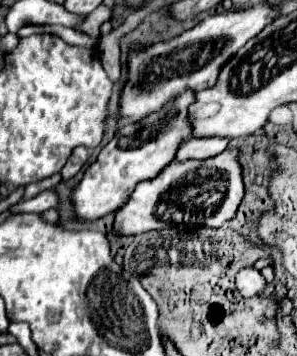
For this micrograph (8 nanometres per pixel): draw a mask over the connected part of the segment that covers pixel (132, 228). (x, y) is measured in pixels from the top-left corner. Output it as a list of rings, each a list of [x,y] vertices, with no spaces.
[[[225,150],[205,162],[171,162],[157,178],[153,178],[153,182],[141,182],[141,186],[133,190],[129,202],[115,212],[113,234],[135,236],[165,228],[219,228],[235,216],[241,198],[243,180],[241,166],[237,162],[237,150]]]

